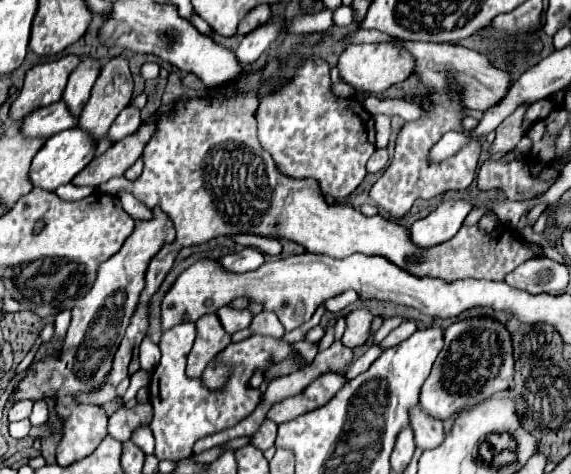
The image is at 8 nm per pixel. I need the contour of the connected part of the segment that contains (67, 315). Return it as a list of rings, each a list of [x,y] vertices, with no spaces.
[[[69,310],[67,312],[59,312],[55,316],[55,332],[53,332],[55,338],[63,338],[65,336],[65,332],[69,328],[69,320],[71,320],[71,312]]]

